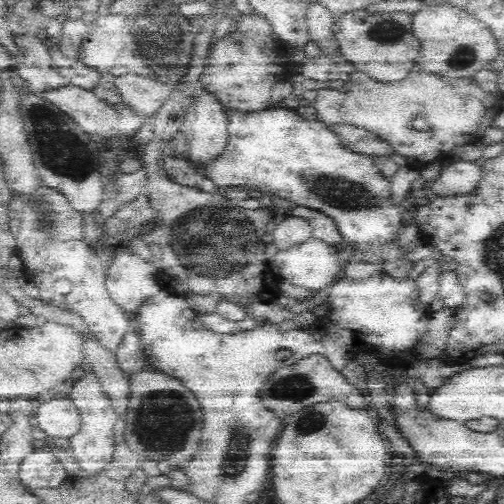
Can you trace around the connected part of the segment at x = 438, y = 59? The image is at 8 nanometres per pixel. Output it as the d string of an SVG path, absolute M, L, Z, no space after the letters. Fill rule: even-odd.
M425 3L412 17L411 32L422 44L416 64L426 72L457 79L474 77L479 70L490 67L492 59L500 53L491 30L470 14L466 6Z

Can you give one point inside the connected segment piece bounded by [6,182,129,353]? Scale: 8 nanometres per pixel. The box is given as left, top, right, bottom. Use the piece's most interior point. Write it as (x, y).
(48, 233)

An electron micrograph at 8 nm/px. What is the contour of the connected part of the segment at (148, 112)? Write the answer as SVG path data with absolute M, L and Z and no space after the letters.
M132 73L119 76L113 84L122 98L123 106L141 121L152 120L166 104L171 93L171 86L166 82Z

